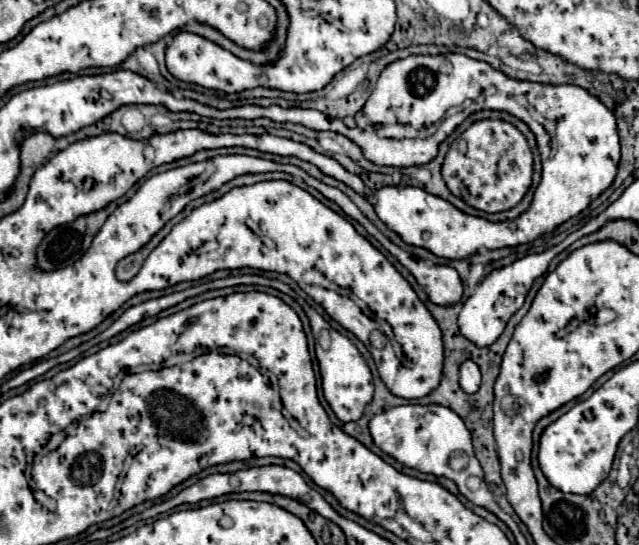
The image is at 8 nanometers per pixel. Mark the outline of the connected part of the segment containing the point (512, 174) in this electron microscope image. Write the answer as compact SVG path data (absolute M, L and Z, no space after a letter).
M504 120L474 122L454 140L442 166L450 192L482 212L502 212L516 206L530 188L532 175L533 155L524 134Z

